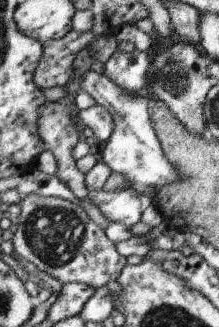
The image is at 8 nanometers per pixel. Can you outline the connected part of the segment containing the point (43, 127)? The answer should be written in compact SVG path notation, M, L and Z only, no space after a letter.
M63 98L60 101L49 103L46 102L43 106L39 107L40 117L38 120L38 131L41 140L44 142L46 150L51 150L53 156L57 160L58 172L55 174L60 178L73 192L77 198L78 203L87 212L87 215L94 223L96 223L102 230L108 228L110 221L103 216L100 208L89 200L89 191L85 187L84 174L77 168L76 160L73 159L73 148L79 142L79 135L75 129L75 121L71 117L71 101Z

